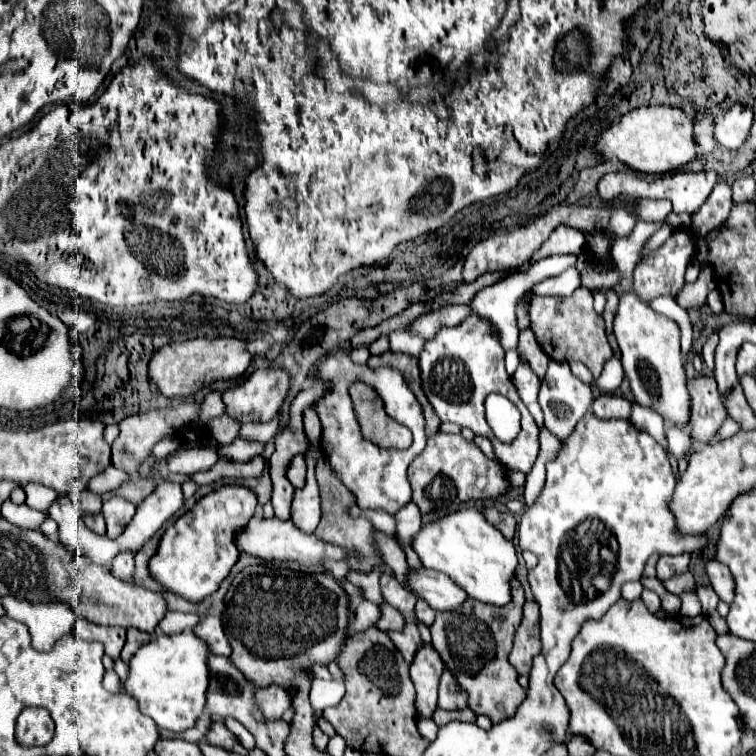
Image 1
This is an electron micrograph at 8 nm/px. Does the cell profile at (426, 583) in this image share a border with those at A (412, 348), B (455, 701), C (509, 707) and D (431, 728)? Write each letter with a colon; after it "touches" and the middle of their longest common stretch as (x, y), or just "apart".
A: apart
B: apart
C: touches (454, 608)
D: apart

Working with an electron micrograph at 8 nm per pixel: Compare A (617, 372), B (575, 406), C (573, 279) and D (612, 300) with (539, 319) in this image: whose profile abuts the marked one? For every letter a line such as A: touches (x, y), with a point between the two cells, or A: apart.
A: touches (603, 366)
B: touches (559, 361)
C: touches (555, 295)
D: touches (606, 334)

